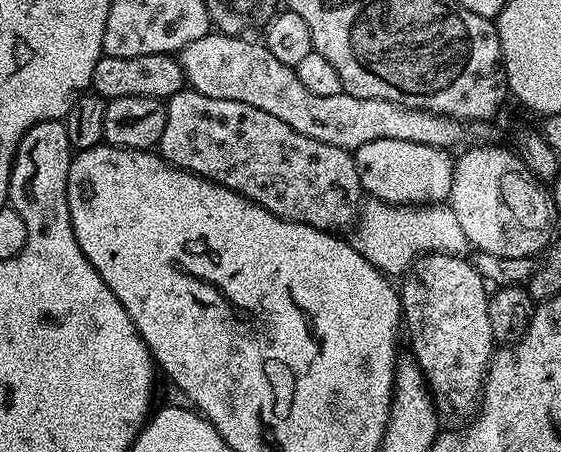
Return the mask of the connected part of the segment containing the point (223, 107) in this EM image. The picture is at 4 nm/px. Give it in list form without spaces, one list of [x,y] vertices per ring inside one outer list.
[[[185,88],[172,98],[166,99],[165,105],[165,132],[161,132],[157,150],[166,162],[180,170],[200,174],[210,182],[235,190],[251,202],[290,222],[300,222],[318,230],[335,232],[338,231],[338,226],[356,221],[361,209],[361,187],[352,151],[325,144],[321,140],[313,140],[289,128],[285,120],[277,120],[277,116],[269,116],[269,112],[253,108],[253,104],[241,104],[241,100],[217,100],[213,96],[205,96],[201,92]]]

